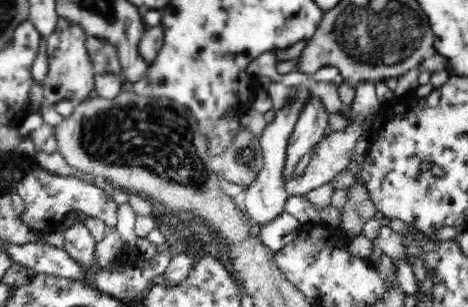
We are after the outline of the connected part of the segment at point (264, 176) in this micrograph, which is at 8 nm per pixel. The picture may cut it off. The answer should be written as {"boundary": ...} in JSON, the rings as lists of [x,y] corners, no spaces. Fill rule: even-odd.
{"boundary":[[[299,85],[289,96],[283,106],[276,111],[276,115],[272,122],[268,123],[259,137],[260,146],[263,156],[263,166],[257,174],[257,178],[248,186],[245,192],[246,198],[244,208],[250,214],[252,221],[257,228],[258,226],[274,220],[278,214],[284,212],[284,200],[289,198],[285,184],[283,184],[282,168],[284,168],[284,160],[286,160],[286,146],[288,146],[288,138],[294,131],[294,128],[300,118],[300,112],[304,110],[304,106],[308,99],[312,97],[312,93],[308,91],[308,87]]]}

